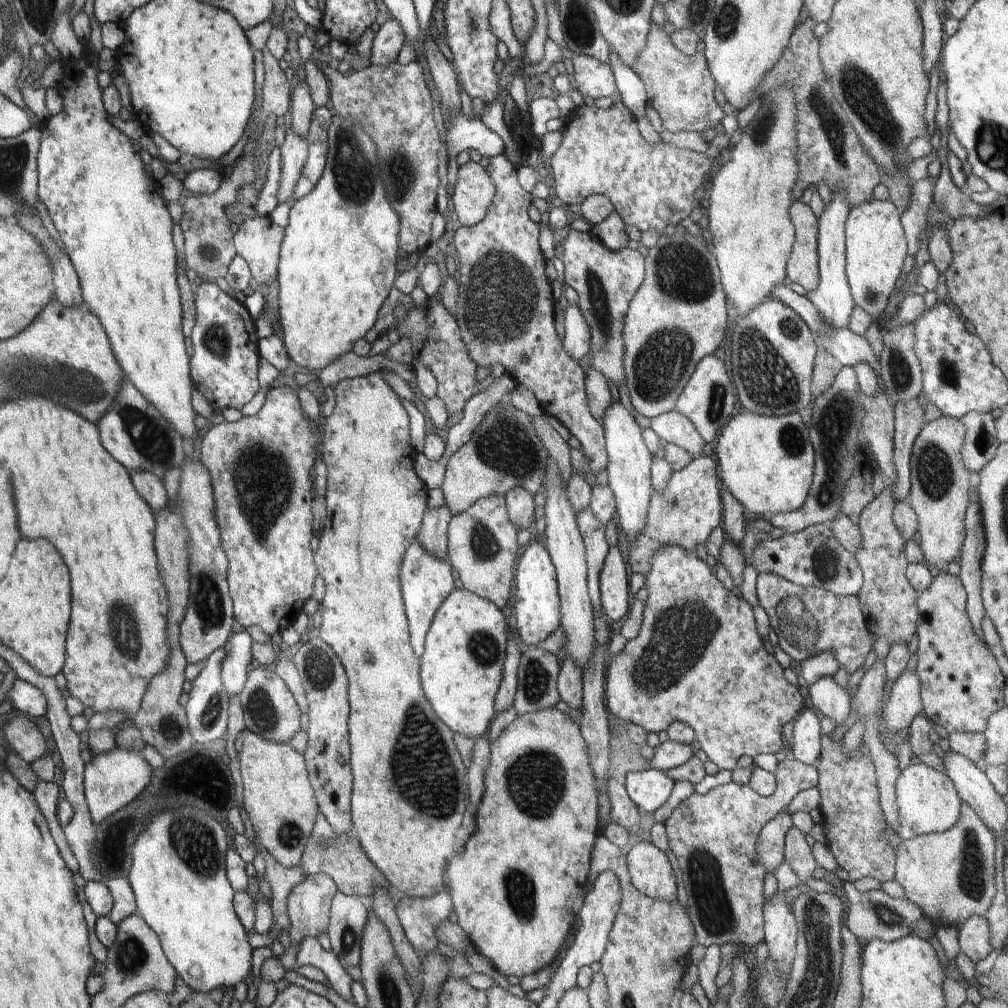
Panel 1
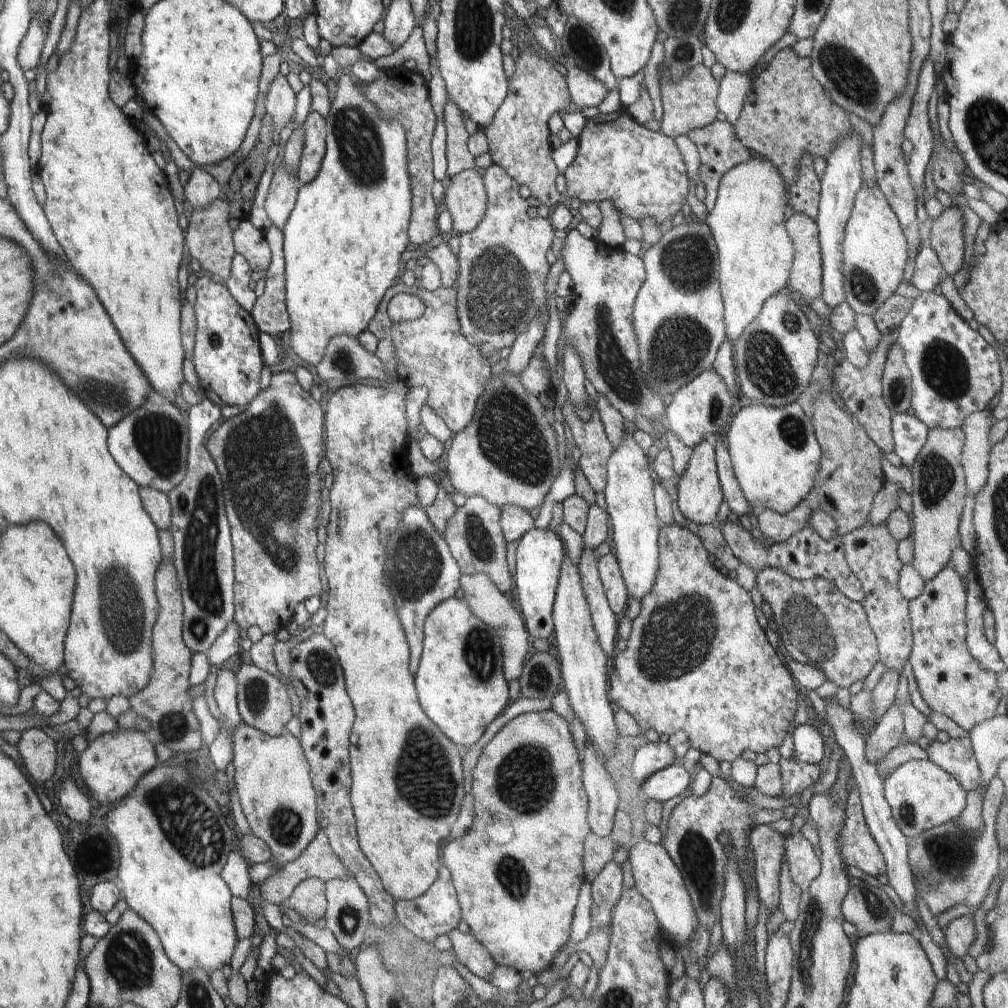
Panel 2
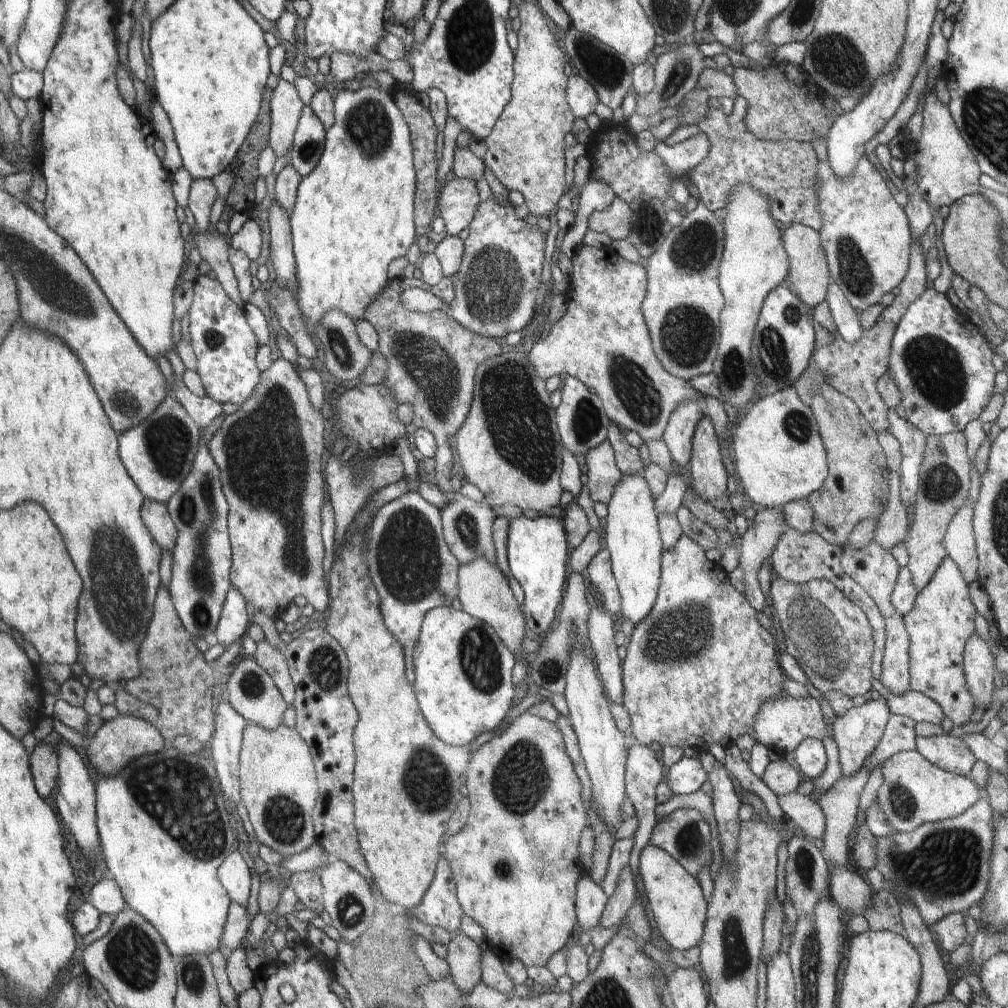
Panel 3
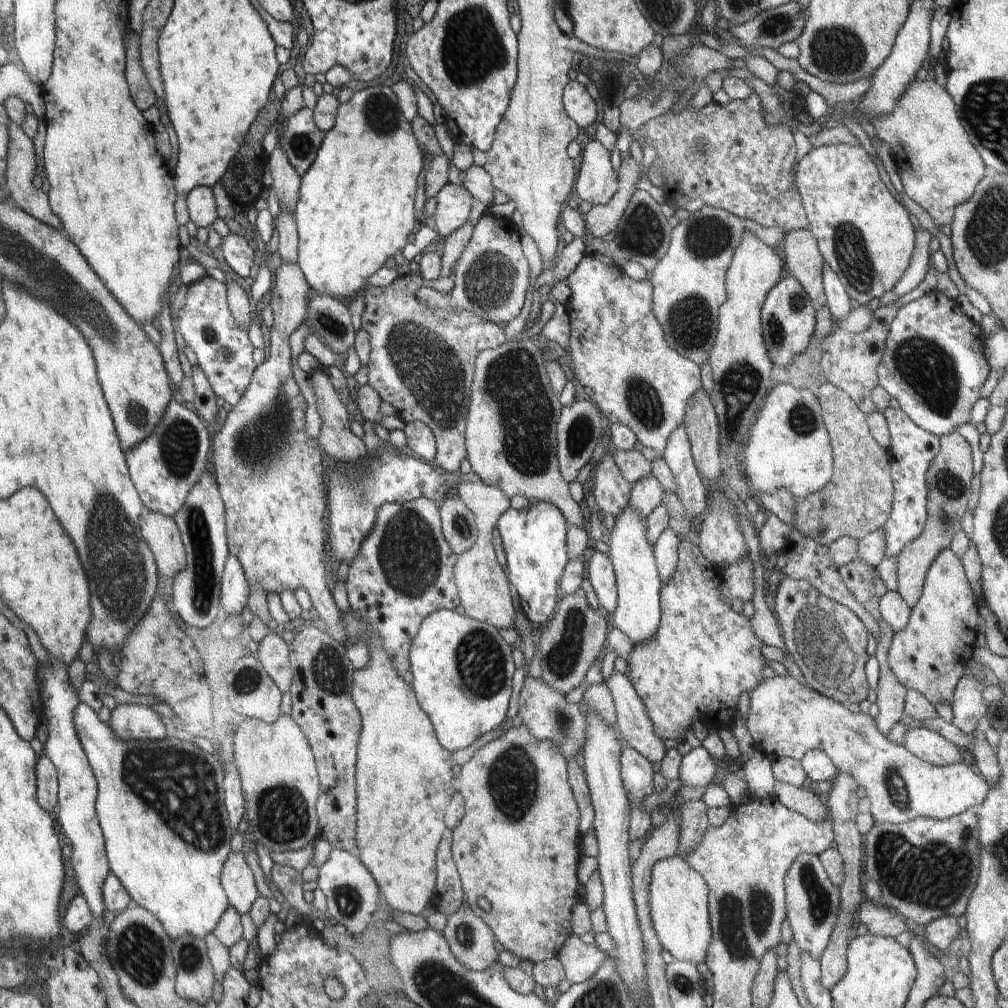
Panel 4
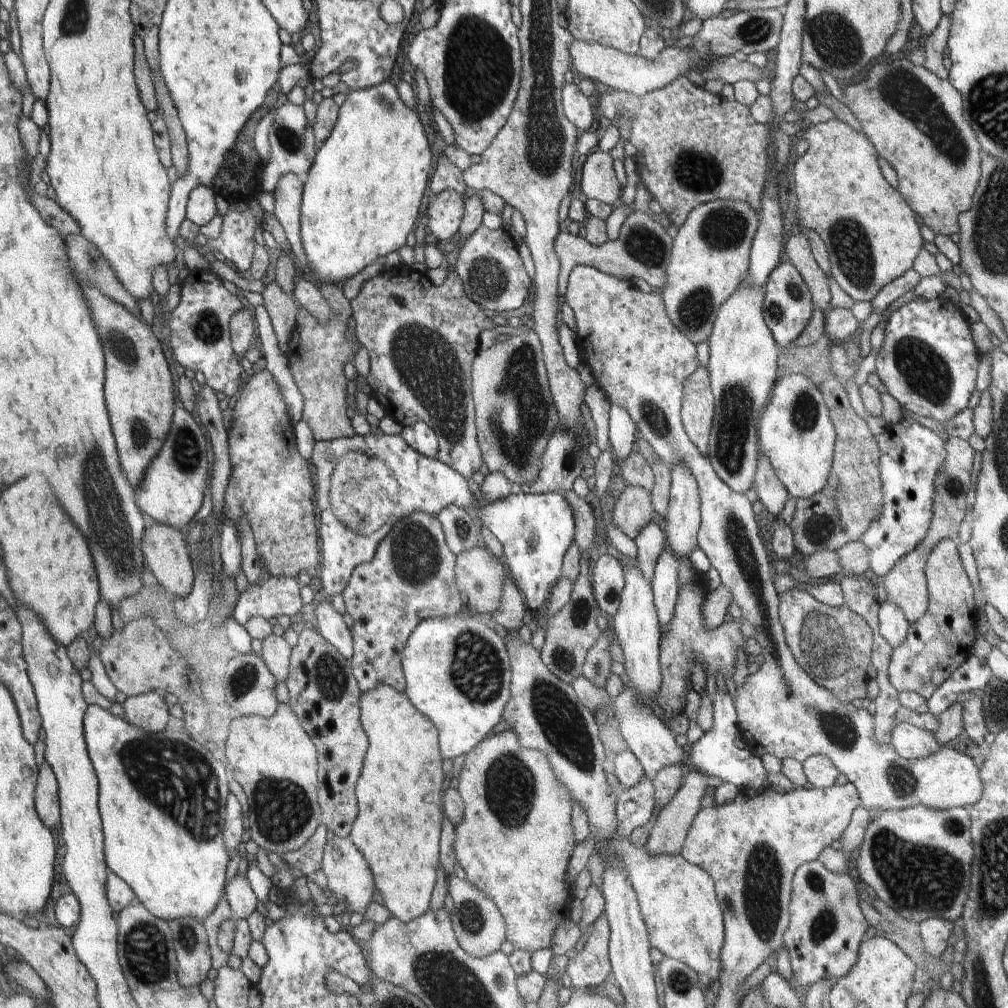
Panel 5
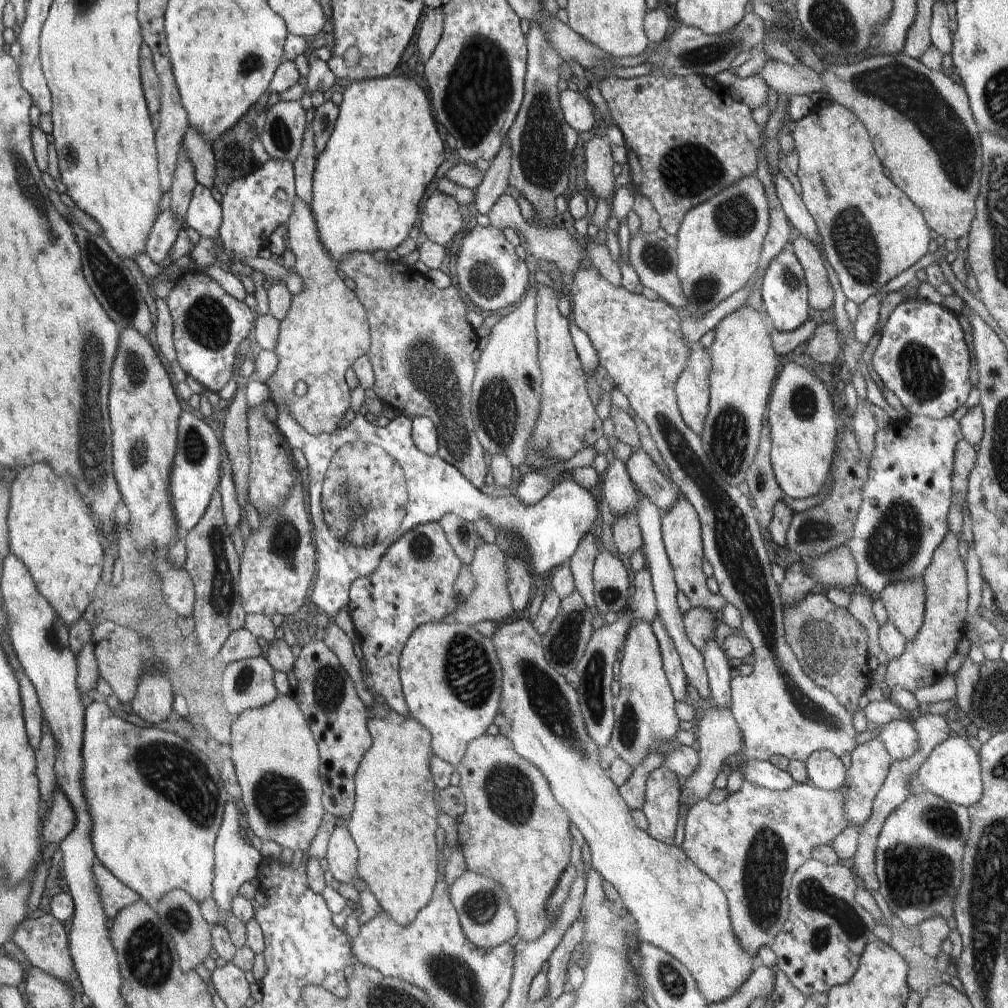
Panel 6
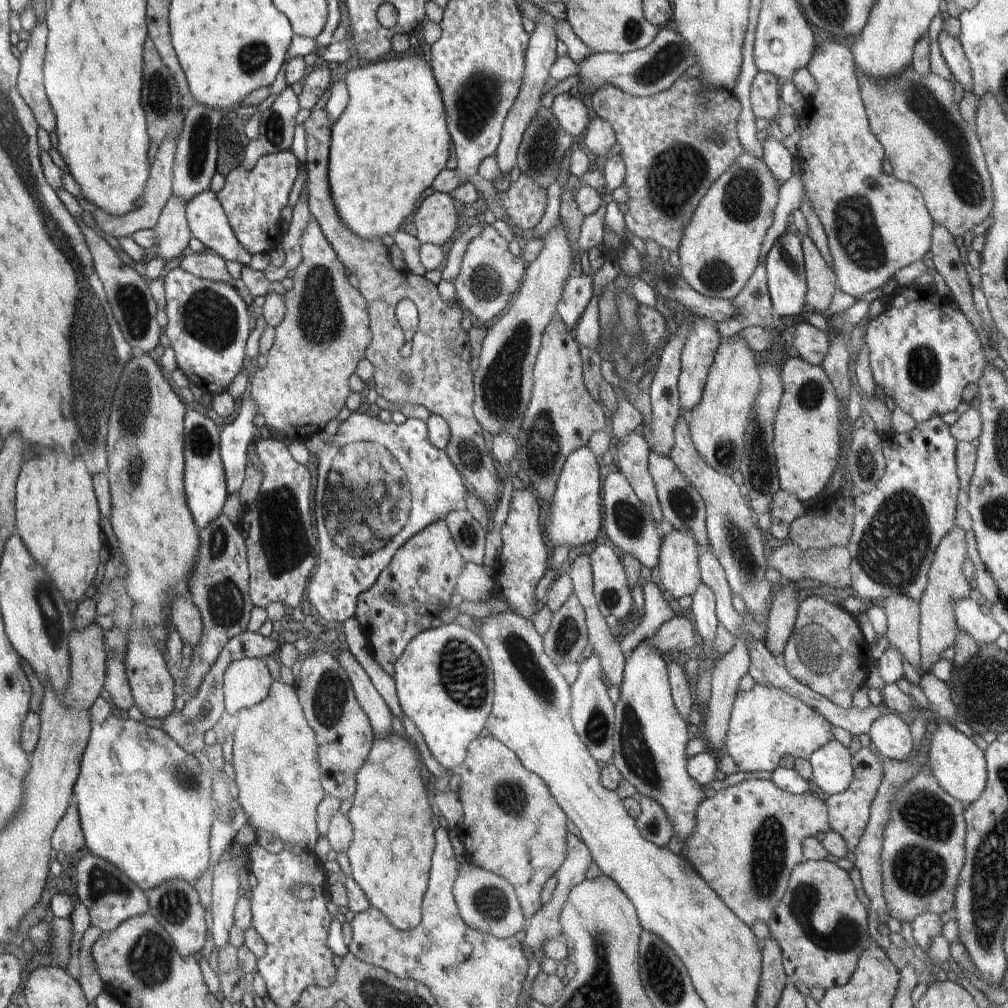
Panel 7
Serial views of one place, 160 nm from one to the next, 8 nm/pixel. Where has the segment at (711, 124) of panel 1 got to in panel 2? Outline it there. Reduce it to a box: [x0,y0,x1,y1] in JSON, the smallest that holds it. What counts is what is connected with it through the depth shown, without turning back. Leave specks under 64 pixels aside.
[659,64,719,138]

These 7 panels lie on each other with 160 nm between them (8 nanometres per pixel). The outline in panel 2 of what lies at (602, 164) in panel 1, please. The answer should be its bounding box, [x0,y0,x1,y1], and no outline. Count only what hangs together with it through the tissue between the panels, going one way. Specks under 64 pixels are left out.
[564,109,690,225]

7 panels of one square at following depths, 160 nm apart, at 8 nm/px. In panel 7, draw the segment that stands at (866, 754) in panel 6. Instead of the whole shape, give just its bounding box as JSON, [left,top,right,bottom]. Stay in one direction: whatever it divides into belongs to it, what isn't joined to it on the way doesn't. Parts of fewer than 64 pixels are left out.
[825,747,883,862]

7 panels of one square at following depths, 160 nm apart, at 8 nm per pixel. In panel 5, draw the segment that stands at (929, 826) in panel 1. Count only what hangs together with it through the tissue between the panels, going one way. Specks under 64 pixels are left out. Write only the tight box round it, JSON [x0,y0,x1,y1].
[565,265,983,813]

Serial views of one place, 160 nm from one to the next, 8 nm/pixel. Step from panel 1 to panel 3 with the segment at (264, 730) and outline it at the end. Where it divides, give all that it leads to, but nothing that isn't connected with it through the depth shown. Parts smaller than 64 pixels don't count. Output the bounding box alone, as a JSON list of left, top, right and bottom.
[226,655,287,731]

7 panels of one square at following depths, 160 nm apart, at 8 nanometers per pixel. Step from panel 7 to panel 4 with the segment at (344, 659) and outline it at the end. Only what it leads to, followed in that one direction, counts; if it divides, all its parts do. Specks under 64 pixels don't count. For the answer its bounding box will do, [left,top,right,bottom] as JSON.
[210,263,347,646]

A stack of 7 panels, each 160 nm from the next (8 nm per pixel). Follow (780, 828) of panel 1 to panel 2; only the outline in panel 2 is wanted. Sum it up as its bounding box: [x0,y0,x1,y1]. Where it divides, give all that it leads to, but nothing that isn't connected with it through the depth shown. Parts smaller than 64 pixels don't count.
[749,825,785,916]

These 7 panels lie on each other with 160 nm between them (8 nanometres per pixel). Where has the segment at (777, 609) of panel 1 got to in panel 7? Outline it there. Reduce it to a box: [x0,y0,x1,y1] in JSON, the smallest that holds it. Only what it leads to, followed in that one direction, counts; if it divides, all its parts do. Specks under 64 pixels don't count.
[782,592,872,709]

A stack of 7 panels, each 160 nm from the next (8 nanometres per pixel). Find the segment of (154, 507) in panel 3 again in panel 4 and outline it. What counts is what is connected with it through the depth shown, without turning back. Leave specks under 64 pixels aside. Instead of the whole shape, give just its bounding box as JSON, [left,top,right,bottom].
[139,509,186,580]

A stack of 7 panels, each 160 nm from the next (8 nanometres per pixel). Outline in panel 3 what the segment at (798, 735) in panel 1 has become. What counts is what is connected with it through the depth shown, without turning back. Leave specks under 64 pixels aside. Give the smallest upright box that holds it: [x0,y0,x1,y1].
[793,738,826,780]

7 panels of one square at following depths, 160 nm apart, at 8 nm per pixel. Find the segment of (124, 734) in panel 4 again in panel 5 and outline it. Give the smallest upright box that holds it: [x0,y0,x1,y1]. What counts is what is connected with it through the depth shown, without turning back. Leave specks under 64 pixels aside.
[122,690,170,733]

